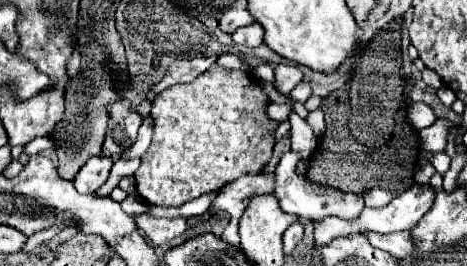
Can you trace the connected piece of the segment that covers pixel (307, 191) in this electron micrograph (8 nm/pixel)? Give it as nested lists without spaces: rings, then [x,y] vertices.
[[[287,151],[277,169],[275,169],[275,189],[273,189],[273,195],[279,199],[279,207],[289,213],[289,215],[297,215],[297,217],[303,217],[303,219],[309,219],[309,221],[315,221],[315,219],[323,219],[327,215],[337,215],[337,217],[343,217],[343,219],[355,219],[359,217],[363,207],[365,206],[364,196],[355,195],[355,193],[339,193],[331,187],[321,187],[317,183],[311,183],[307,181],[305,177],[299,177],[295,175],[295,151]]]

